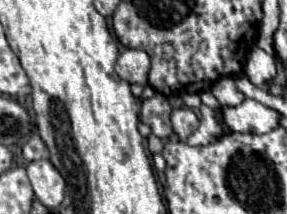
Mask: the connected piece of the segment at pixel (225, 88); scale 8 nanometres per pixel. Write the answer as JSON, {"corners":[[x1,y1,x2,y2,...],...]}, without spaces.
{"corners":[[222,76,214,82,212,86,212,94,216,96,216,100,222,104,222,106,236,106,244,100,244,94,240,94,236,90,236,84,232,80,232,76]]}

